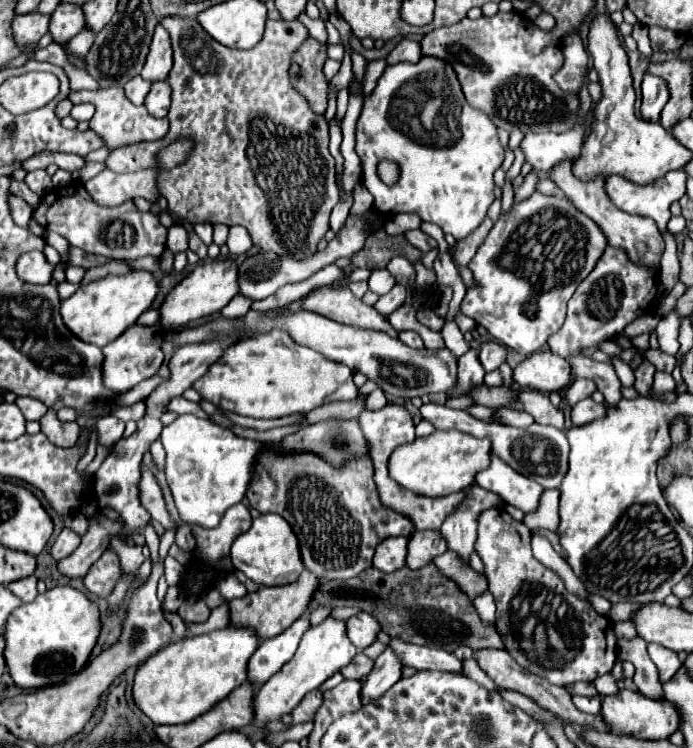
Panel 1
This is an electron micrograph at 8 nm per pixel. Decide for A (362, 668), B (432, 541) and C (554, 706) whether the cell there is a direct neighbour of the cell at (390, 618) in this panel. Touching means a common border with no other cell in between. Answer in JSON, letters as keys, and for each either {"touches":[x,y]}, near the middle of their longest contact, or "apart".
{"A":"apart","B":{"touches":[419,567]},"C":{"touches":[489,648]}}

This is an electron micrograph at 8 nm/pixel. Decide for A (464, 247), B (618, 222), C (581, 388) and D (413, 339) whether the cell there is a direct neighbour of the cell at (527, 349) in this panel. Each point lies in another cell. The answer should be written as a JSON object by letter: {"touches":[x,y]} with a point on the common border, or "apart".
{"A":{"touches":[481,243]},"B":{"touches":[586,215]},"C":"apart","D":"apart"}

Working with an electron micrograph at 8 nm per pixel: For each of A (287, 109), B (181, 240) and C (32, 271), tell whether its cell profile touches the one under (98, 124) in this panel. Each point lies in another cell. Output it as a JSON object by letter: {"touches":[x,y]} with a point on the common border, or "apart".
{"A":{"touches":[146,140]},"B":"apart","C":"apart"}

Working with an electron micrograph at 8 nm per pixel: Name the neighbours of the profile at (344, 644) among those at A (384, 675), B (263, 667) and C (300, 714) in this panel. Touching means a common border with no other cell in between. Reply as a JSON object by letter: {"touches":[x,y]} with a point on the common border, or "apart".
{"A":"apart","B":{"touches":[287,661]},"C":{"touches":[302,698]}}

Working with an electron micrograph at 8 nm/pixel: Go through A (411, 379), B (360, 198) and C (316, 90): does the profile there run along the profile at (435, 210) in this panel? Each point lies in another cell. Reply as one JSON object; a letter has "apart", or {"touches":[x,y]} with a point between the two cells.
{"A":"apart","B":{"touches":[368,191]},"C":"apart"}

